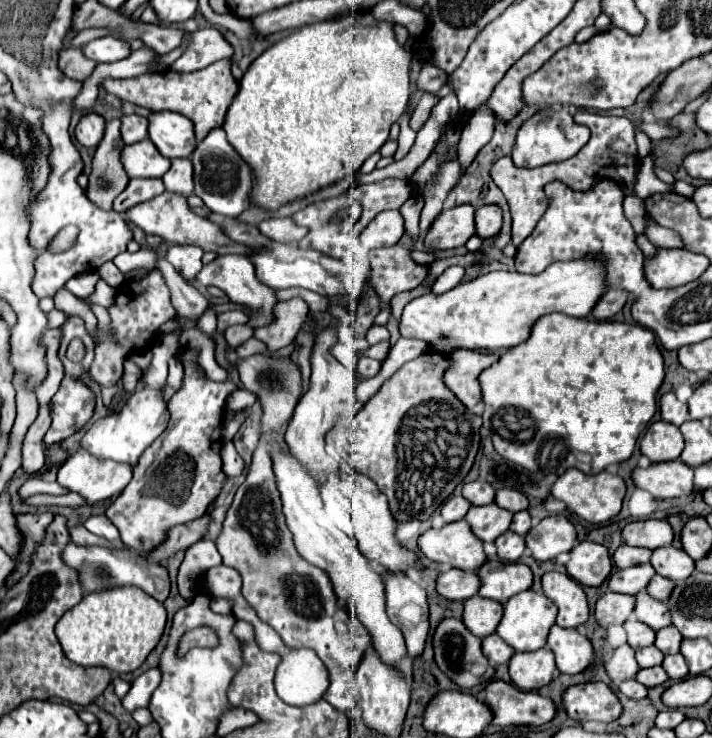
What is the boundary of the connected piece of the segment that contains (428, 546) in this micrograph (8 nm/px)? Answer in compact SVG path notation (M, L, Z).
M462 519L458 523L448 523L442 529L430 529L426 531L420 539L418 539L418 547L420 551L436 563L448 563L452 567L458 567L462 571L478 571L484 561L486 561L486 553L482 549L482 541L472 533L470 525Z

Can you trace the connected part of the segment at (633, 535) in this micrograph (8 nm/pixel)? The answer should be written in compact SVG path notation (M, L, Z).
M648 519L648 521L628 523L622 531L622 537L628 545L658 549L658 547L666 547L672 543L674 531L672 531L668 521Z

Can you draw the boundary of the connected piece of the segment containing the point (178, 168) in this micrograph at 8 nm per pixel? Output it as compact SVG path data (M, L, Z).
M188 157L184 159L174 159L170 169L164 173L162 177L164 185L168 191L172 193L180 193L180 195L192 195L194 183L192 183L192 161Z

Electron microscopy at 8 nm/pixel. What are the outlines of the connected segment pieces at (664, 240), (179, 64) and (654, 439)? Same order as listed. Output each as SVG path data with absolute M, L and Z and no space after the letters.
M650 221L648 229L646 229L646 237L658 249L684 249L686 247L684 241L682 241L682 237L676 231L666 229L666 227L660 227L654 221Z
M216 27L198 29L190 35L190 47L186 53L176 59L170 69L180 73L190 73L208 67L220 59L230 59L234 55L232 45L224 39L224 35Z
M666 421L652 423L640 441L642 455L646 455L652 463L678 459L682 449L684 449L684 439L680 429Z

